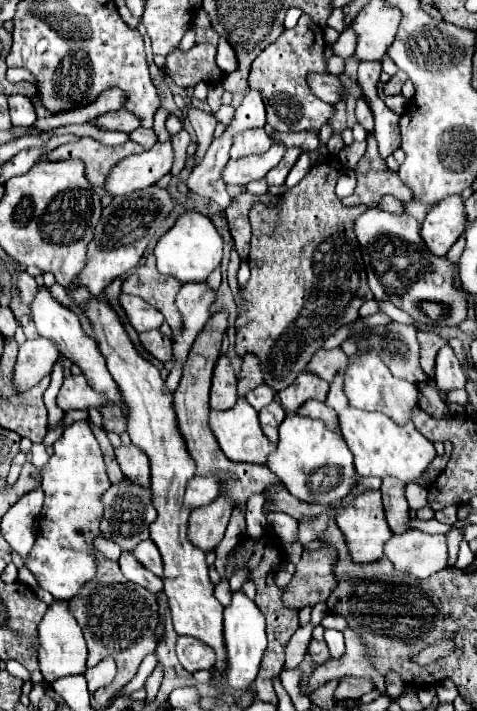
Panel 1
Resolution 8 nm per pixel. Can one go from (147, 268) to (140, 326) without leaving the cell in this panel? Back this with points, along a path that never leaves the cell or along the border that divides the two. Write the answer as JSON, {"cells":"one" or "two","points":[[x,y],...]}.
{"cells":"two","points":[[122,293],[143,298],[145,302],[154,306],[163,314],[164,321]]}

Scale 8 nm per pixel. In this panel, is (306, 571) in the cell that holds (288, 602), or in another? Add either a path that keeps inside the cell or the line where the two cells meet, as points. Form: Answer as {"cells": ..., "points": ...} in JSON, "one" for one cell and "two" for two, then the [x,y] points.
{"cells":"one","points":[[302,589]]}

